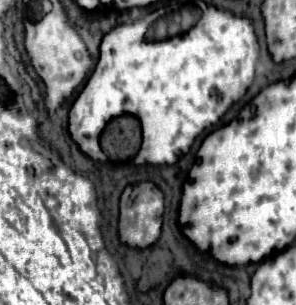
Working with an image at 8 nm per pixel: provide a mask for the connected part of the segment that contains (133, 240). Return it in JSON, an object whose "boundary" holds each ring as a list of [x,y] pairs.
{"boundary":[[[141,182],[127,186],[119,202],[119,240],[133,250],[145,250],[159,238],[163,224],[163,192]]]}

